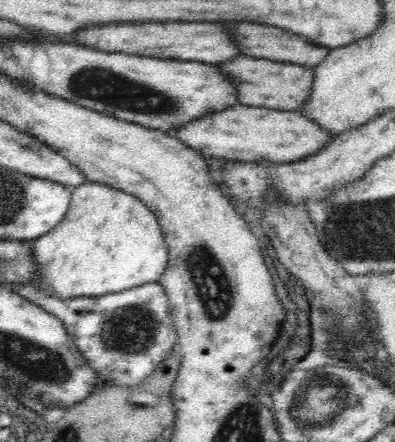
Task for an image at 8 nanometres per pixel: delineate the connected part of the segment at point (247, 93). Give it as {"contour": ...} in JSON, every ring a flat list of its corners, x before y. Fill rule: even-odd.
{"contour":[[246,55,234,56,232,60,218,62,216,69,228,77,236,89,238,103,246,106,261,106,267,109,279,111,296,111,298,106,304,104,304,100,310,96,312,68,288,62,274,62,266,58,247,57]]}

